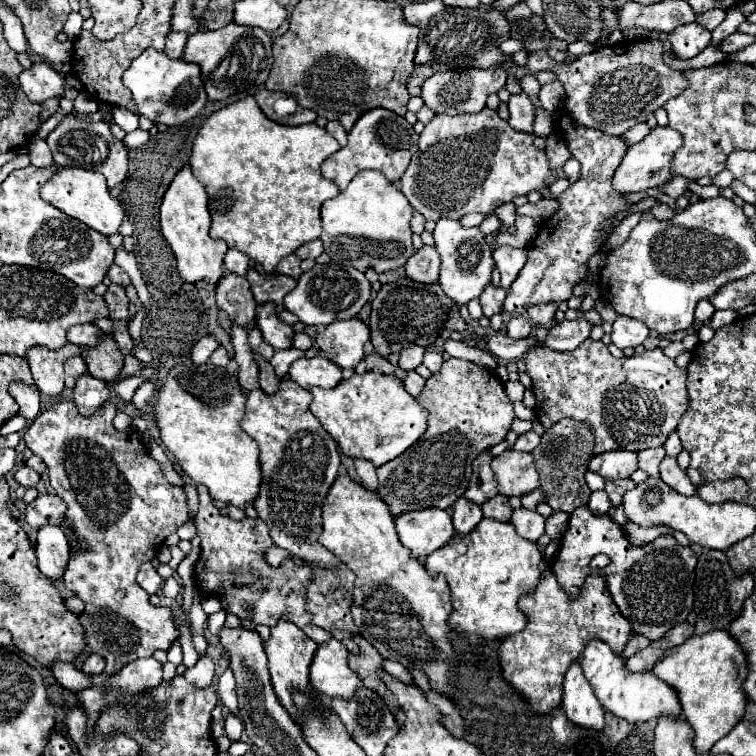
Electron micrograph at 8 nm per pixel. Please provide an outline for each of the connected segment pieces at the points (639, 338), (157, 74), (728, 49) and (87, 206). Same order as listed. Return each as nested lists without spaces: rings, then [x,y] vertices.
[[[617,316],[617,320],[613,322],[613,344],[621,350],[631,350],[637,348],[639,344],[645,342],[645,338],[649,336],[649,328],[635,320],[635,318],[627,318],[627,316]]]
[[[153,48],[145,50],[139,58],[131,62],[131,66],[123,74],[123,84],[131,90],[131,100],[137,108],[137,114],[149,118],[155,124],[185,124],[187,120],[195,118],[207,102],[197,64],[189,64],[185,60],[171,60],[165,52]]]
[[[735,32],[731,36],[727,36],[721,44],[719,44],[719,50],[725,52],[725,54],[733,54],[745,46],[749,46],[751,42],[755,40],[755,36],[749,36],[749,34],[741,34],[741,32]]]
[[[63,168],[41,188],[41,198],[45,198],[49,204],[59,208],[67,216],[87,224],[89,228],[97,230],[103,236],[117,234],[121,222],[125,220],[123,202],[111,196],[101,172],[93,172],[85,168]]]

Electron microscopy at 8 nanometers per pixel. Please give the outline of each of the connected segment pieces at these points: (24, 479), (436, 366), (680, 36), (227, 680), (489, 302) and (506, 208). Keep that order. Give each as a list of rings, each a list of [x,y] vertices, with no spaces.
[[[21,464],[19,468],[17,468],[17,472],[13,474],[13,478],[15,478],[15,482],[19,482],[21,486],[25,486],[25,488],[33,488],[37,482],[39,482],[39,474],[35,472],[35,470],[31,470],[27,464]]]
[[[425,352],[425,358],[423,358],[423,364],[435,374],[435,372],[439,372],[441,370],[441,364],[443,364],[443,358],[441,358],[441,354],[439,352]]]
[[[683,24],[669,34],[669,42],[679,58],[693,58],[711,44],[711,32],[701,24]]]
[[[227,668],[221,678],[219,678],[219,698],[223,702],[223,706],[227,706],[233,714],[239,712],[239,704],[237,704],[237,690],[235,690],[235,676],[233,670]]]
[[[495,286],[485,288],[485,292],[479,298],[481,300],[481,308],[483,308],[483,316],[491,318],[493,314],[499,314],[501,308],[503,308],[505,296],[507,296],[507,292],[503,288],[495,288]]]
[[[513,202],[503,204],[503,206],[499,206],[499,208],[495,210],[495,214],[501,218],[501,222],[503,222],[505,226],[513,226],[513,222],[515,222],[515,204],[513,204]]]

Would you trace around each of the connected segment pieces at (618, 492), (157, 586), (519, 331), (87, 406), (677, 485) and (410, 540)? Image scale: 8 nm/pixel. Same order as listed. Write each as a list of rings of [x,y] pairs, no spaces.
[[[625,478],[625,480],[607,480],[607,482],[605,482],[605,492],[607,492],[611,504],[617,506],[617,504],[621,504],[623,494],[625,494],[627,490],[631,490],[633,486],[635,486],[635,482],[629,480],[629,478]]]
[[[147,562],[141,564],[139,574],[137,574],[137,584],[147,592],[147,594],[157,594],[163,586],[163,578],[157,574],[157,570]]]
[[[513,316],[509,320],[509,324],[507,324],[507,334],[511,338],[527,338],[531,334],[531,330],[533,330],[531,322],[527,318],[523,318],[523,316]]]
[[[91,374],[81,376],[73,388],[73,400],[83,416],[93,416],[109,400],[109,386]]]
[[[665,456],[661,466],[659,466],[659,470],[661,470],[661,480],[665,484],[669,484],[673,490],[677,490],[679,494],[685,494],[685,496],[693,496],[695,494],[695,486],[691,484],[691,480],[685,474],[685,470],[679,468],[675,458]]]
[[[441,508],[403,512],[393,520],[401,544],[407,546],[417,558],[425,558],[431,552],[443,548],[455,532],[451,514]]]

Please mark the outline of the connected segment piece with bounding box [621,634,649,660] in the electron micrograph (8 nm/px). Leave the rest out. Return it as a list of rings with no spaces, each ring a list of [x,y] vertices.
[[[633,634],[631,636],[631,640],[627,642],[627,646],[625,646],[625,650],[621,652],[621,658],[631,658],[635,652],[639,652],[639,650],[643,650],[643,648],[647,648],[649,646],[649,640],[645,638],[645,636],[641,636],[641,634]]]

